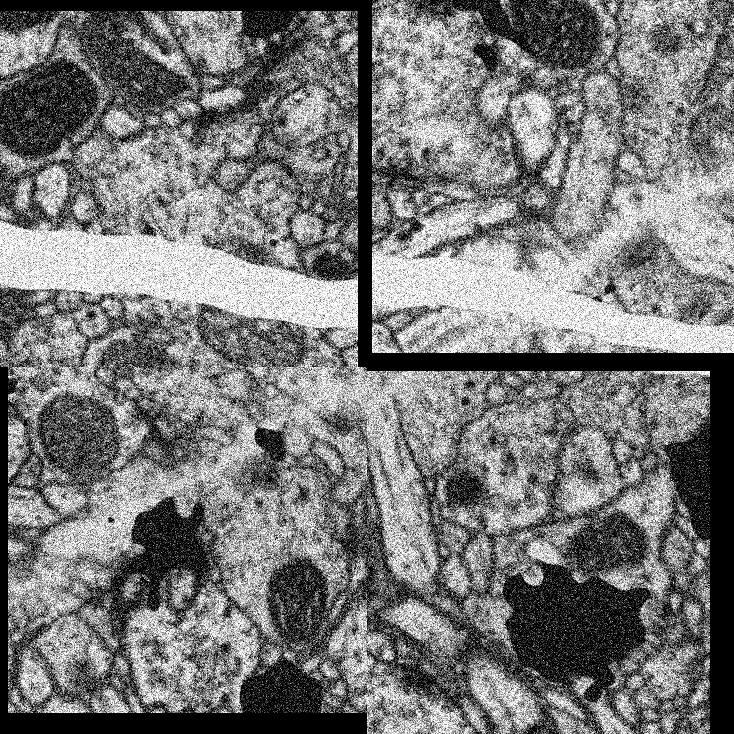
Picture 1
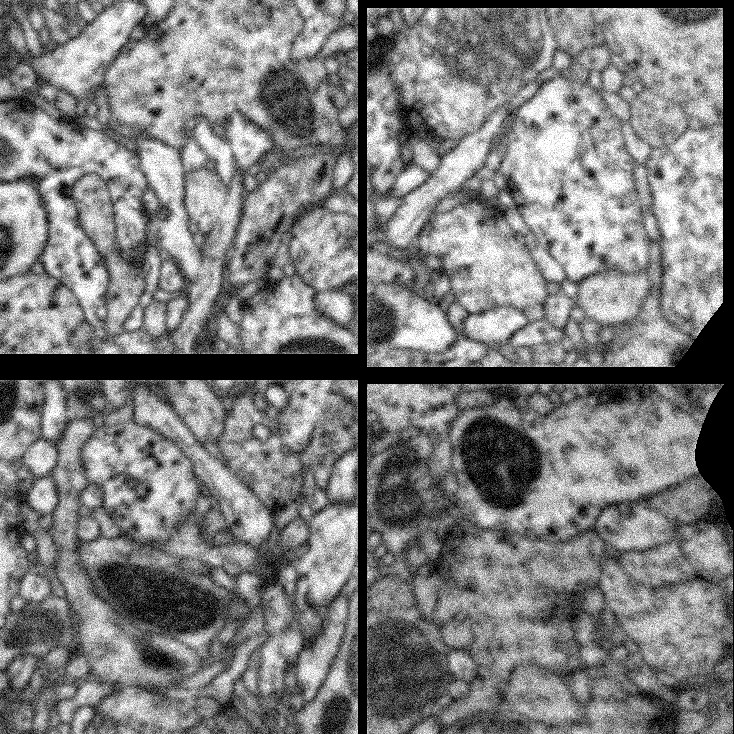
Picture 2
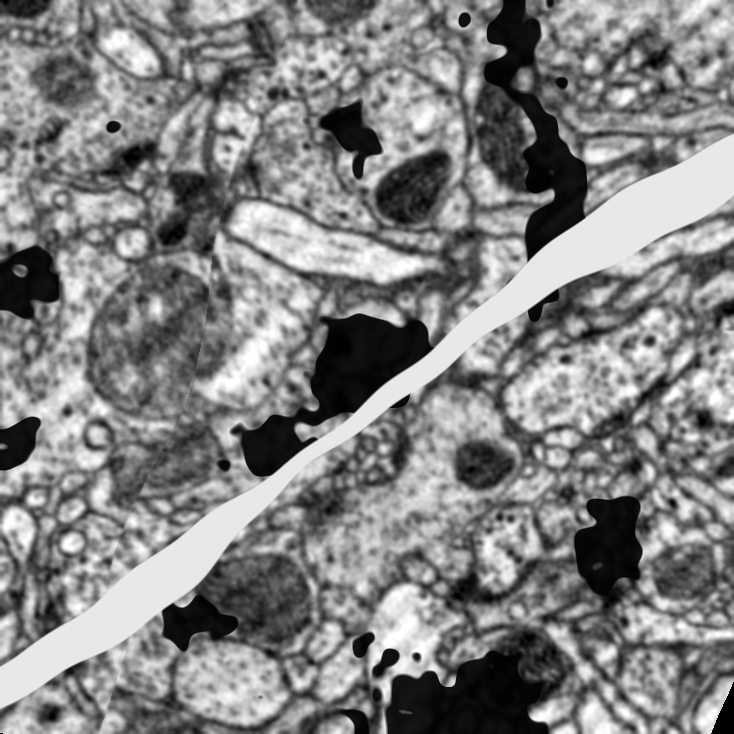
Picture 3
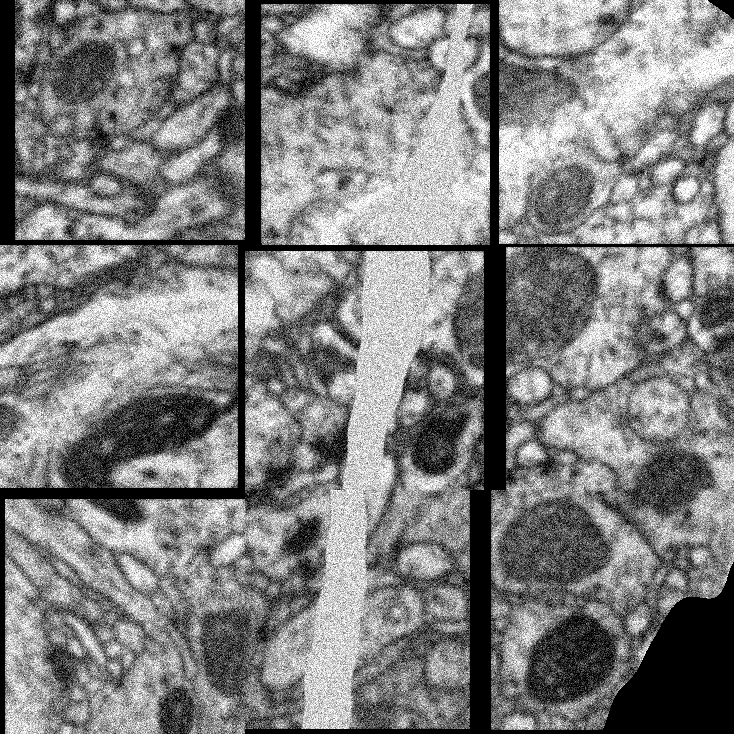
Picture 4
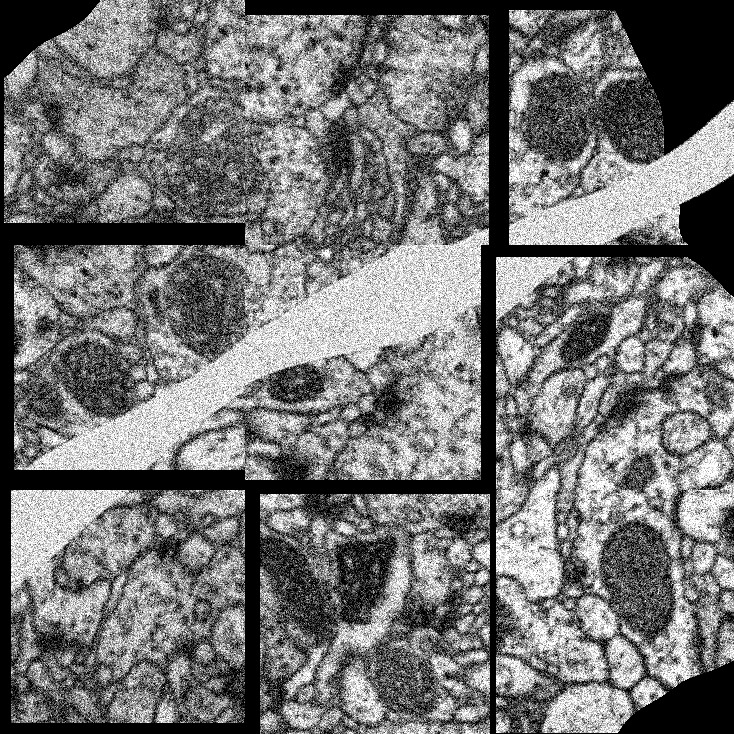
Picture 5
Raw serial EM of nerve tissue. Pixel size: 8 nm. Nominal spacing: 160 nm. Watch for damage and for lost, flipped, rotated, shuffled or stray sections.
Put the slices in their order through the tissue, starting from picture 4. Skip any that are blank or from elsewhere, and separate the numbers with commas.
4, 3, 1, 5, 2

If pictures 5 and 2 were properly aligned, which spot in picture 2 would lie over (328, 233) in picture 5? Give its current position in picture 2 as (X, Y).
(396, 84)

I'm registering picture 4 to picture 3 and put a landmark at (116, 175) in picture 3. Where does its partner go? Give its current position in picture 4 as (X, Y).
(541, 459)

